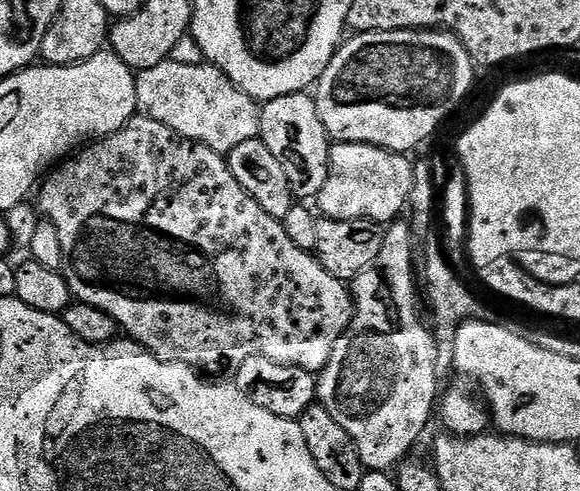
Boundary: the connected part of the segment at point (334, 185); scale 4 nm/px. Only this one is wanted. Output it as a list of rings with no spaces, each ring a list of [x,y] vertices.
[[[334,143],[330,149],[328,181],[316,197],[317,210],[325,218],[352,221],[371,219],[389,225],[407,210],[412,193],[414,163],[405,154],[363,143]]]

